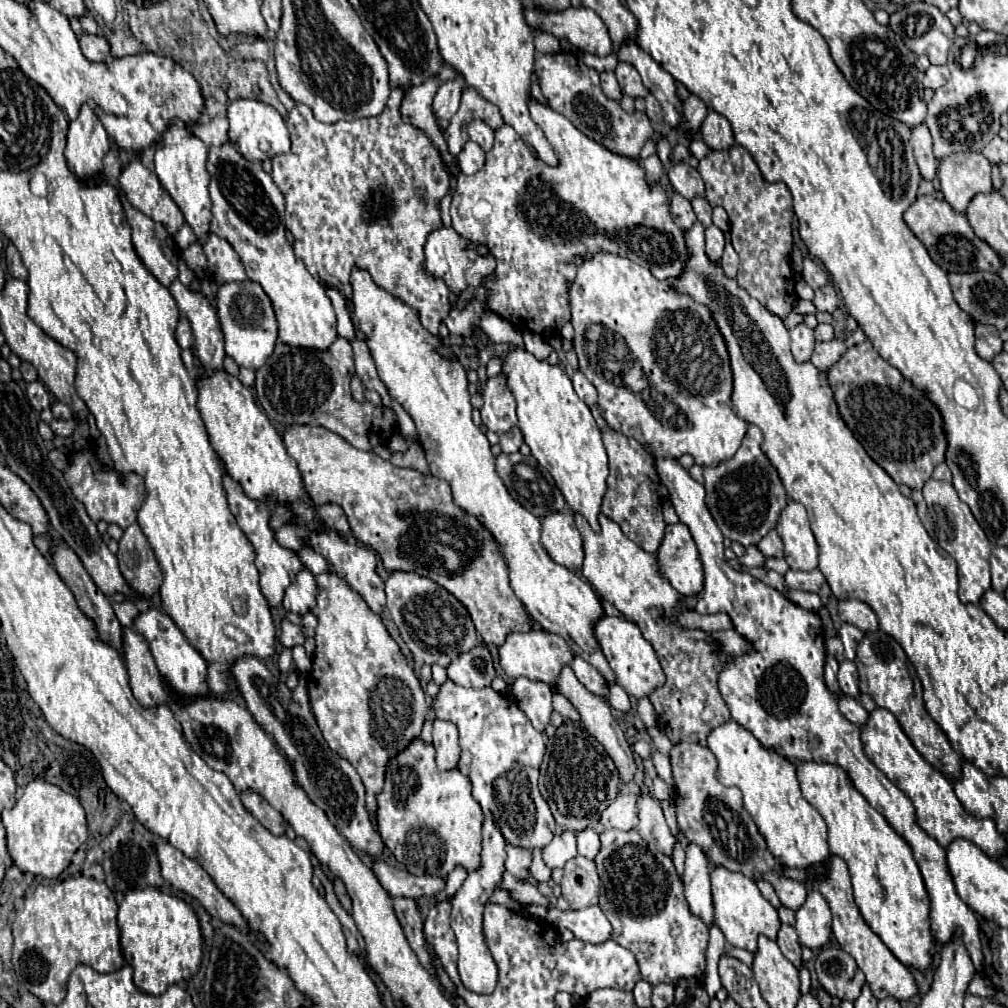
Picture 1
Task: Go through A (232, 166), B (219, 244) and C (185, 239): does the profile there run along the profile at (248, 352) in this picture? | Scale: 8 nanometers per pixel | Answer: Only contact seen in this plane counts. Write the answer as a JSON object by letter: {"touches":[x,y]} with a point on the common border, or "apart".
{"A":{"touches":[270,303]},"B":{"touches":[233,282]},"C":"apart"}

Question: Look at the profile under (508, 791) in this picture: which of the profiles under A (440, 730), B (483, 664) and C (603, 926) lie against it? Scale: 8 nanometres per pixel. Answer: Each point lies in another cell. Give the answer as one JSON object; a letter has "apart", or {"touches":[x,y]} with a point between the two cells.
{"A":{"touches":[457,735]},"B":{"touches":[467,687]},"C":"apart"}

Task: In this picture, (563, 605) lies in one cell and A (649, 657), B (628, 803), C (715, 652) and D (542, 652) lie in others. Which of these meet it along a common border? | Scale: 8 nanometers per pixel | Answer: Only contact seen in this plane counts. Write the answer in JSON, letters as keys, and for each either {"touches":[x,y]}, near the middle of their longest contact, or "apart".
{"A":{"touches":[600,647]},"B":"apart","C":{"touches":[589,582]},"D":{"touches":[559,635]}}

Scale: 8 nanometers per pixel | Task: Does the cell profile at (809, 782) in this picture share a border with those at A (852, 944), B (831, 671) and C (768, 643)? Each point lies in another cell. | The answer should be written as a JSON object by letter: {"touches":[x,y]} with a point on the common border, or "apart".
{"A":{"touches":[864,918]},"B":"apart","C":{"touches":[890,827]}}

